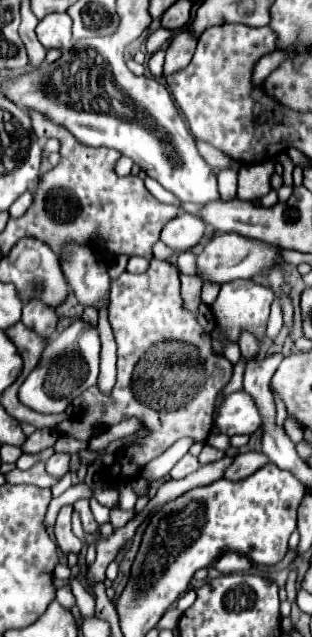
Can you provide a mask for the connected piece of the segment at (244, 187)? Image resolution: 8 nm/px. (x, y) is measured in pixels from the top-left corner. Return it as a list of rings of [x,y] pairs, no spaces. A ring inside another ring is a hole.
[[[263,160],[257,164],[243,164],[239,170],[239,188],[237,188],[237,198],[239,200],[257,200],[265,196],[271,186],[269,178],[275,172],[275,162],[273,160]]]

